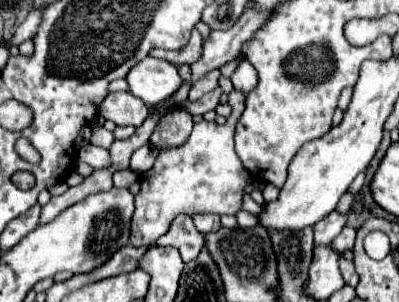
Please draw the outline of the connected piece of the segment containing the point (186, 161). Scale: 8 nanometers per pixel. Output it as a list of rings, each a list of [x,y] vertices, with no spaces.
[[[201,121],[193,125],[193,133],[183,147],[159,153],[153,169],[139,179],[141,191],[135,195],[135,213],[131,219],[133,247],[153,247],[155,241],[169,231],[171,221],[179,213],[235,215],[241,209],[243,189],[251,183],[251,175],[233,149],[233,131],[235,125]]]

